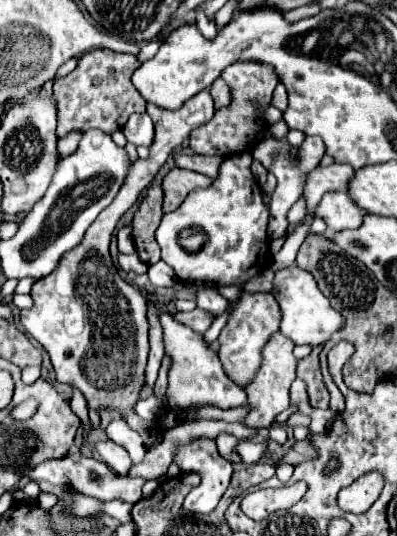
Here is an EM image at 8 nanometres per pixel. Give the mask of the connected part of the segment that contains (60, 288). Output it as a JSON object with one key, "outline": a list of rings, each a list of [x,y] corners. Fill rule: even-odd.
{"outline":[[[201,91],[177,111],[159,109],[157,105],[149,103],[147,113],[155,123],[155,137],[149,145],[149,157],[135,161],[121,191],[87,229],[83,243],[77,249],[65,253],[59,267],[49,277],[33,283],[33,307],[21,309],[21,325],[49,353],[57,381],[73,385],[85,395],[89,419],[99,419],[99,411],[95,407],[117,409],[129,427],[135,429],[149,447],[155,441],[155,429],[151,429],[135,413],[139,393],[145,385],[149,353],[147,301],[137,287],[125,283],[119,277],[111,263],[109,241],[117,221],[137,203],[139,195],[151,185],[153,177],[163,167],[173,149],[183,143],[195,127],[211,121],[215,109],[209,91]]]}

